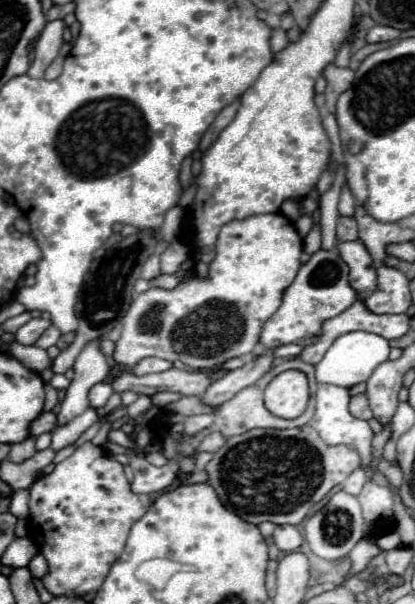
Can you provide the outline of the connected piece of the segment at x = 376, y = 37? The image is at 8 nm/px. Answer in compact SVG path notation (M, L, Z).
M373 25L367 33L367 43L383 43L383 41L393 41L393 39L399 39L399 31L395 27Z

